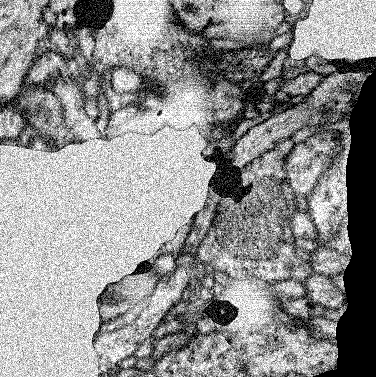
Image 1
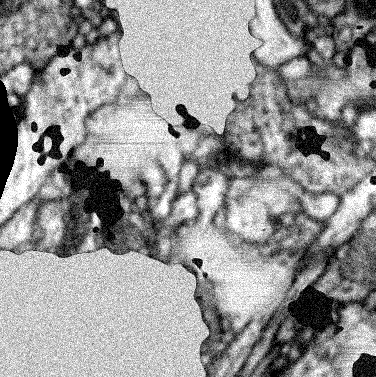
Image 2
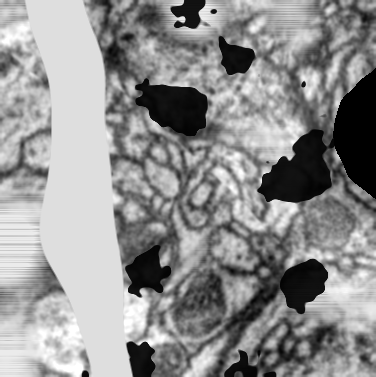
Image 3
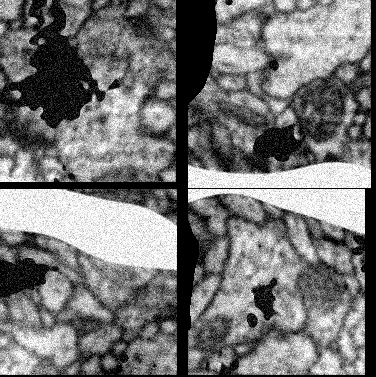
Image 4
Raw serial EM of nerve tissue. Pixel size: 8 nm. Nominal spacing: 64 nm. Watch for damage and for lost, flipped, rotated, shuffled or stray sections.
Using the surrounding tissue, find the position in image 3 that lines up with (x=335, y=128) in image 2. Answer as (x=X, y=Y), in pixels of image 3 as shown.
(x=285, y=84)

